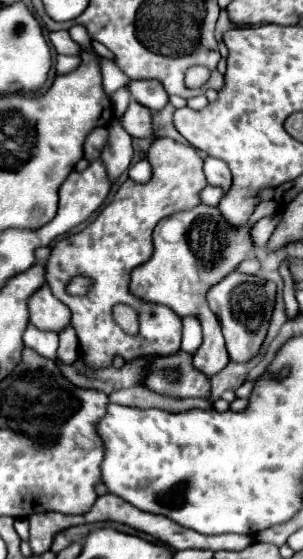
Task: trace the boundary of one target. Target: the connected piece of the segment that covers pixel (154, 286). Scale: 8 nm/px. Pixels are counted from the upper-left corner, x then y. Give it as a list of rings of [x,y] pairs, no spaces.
[[[262,200],[254,214],[250,216],[250,222],[246,228],[234,230],[228,226],[218,208],[198,204],[190,210],[174,212],[158,222],[154,228],[154,252],[152,256],[140,264],[136,270],[132,270],[132,282],[130,282],[130,294],[144,302],[152,304],[162,304],[174,310],[180,318],[188,314],[196,314],[200,318],[202,330],[204,330],[204,344],[198,348],[194,354],[194,366],[204,372],[206,376],[214,376],[220,370],[224,370],[230,362],[226,346],[224,346],[224,336],[220,332],[218,318],[214,312],[206,306],[206,292],[212,284],[220,282],[226,274],[230,274],[242,260],[248,258],[252,250],[252,240],[250,240],[250,226],[264,218],[276,214],[276,202],[274,200]]]

